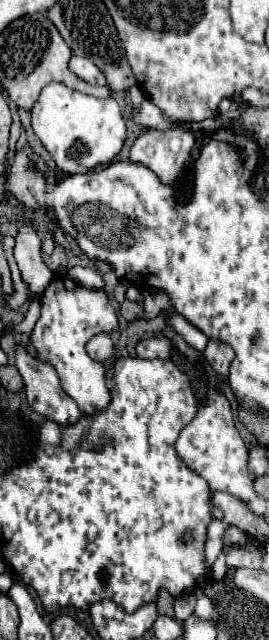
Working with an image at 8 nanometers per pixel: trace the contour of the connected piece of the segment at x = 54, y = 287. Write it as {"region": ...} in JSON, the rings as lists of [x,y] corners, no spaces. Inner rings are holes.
{"region":[[[65,275],[53,279],[41,295],[41,317],[29,341],[37,359],[55,367],[63,391],[79,405],[79,411],[85,415],[97,413],[107,407],[109,389],[105,385],[105,367],[87,355],[85,343],[93,335],[119,331],[119,319],[103,289],[83,287]]]}

